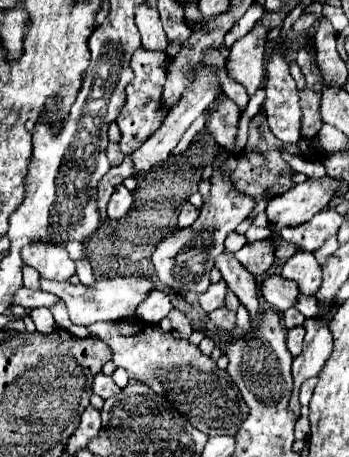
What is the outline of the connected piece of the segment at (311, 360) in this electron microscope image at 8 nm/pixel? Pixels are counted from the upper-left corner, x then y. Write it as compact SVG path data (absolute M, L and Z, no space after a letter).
M306 320L306 338L304 338L304 350L300 356L294 358L292 374L294 374L294 398L290 400L290 406L294 412L300 412L300 402L296 398L302 382L310 376L318 376L318 372L324 366L324 360L332 352L332 334L328 330L326 322L318 320Z

